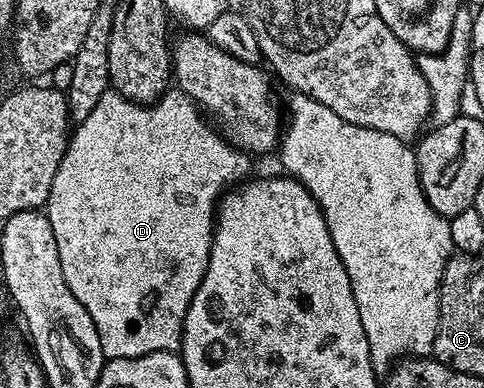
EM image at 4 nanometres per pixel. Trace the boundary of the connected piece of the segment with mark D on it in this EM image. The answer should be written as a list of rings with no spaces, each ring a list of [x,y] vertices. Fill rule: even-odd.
[[[110,89],[100,98],[98,105],[94,105],[90,117],[75,124],[68,140],[68,148],[62,157],[62,165],[58,173],[54,173],[54,185],[50,185],[46,214],[50,221],[50,229],[54,229],[58,258],[62,261],[62,277],[66,277],[66,285],[70,285],[70,293],[78,297],[82,309],[90,313],[90,321],[94,321],[94,329],[98,329],[98,337],[102,341],[105,360],[142,357],[155,351],[180,350],[186,309],[190,307],[190,301],[208,268],[212,228],[216,225],[217,200],[225,191],[249,178],[248,170],[252,167],[251,161],[253,162],[240,148],[232,146],[211,122],[204,123],[203,118],[205,119],[205,116],[201,108],[197,107],[186,92],[179,89],[169,89],[155,103],[147,105],[130,101]]]

